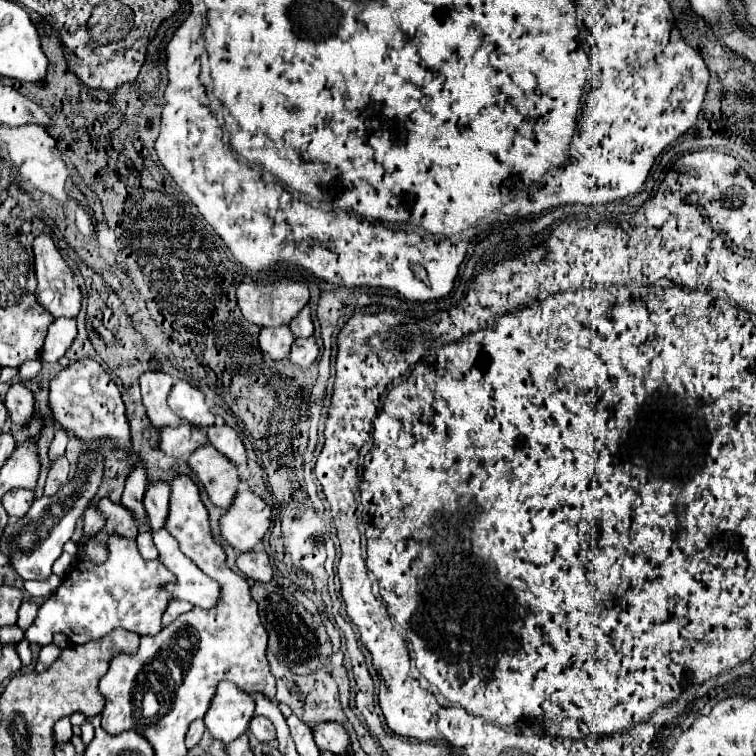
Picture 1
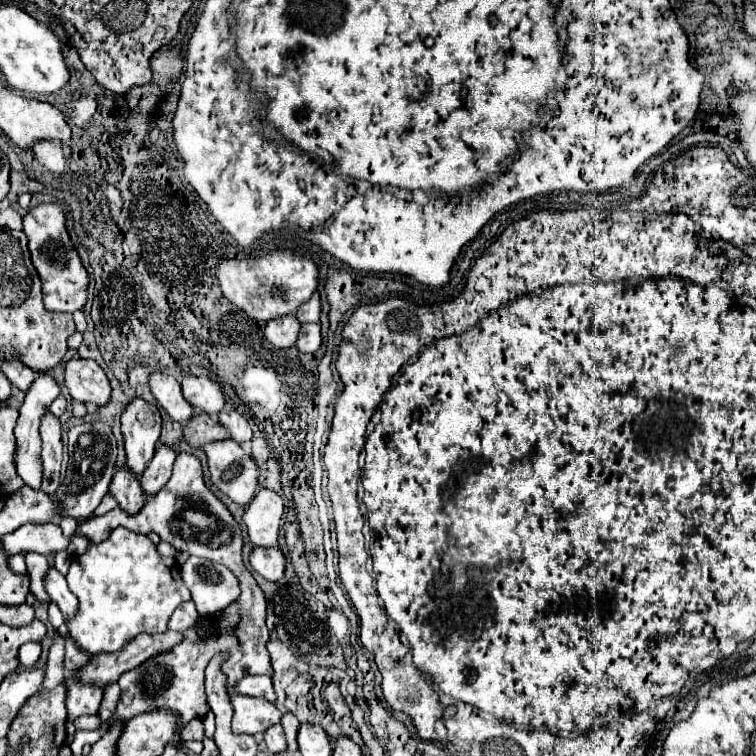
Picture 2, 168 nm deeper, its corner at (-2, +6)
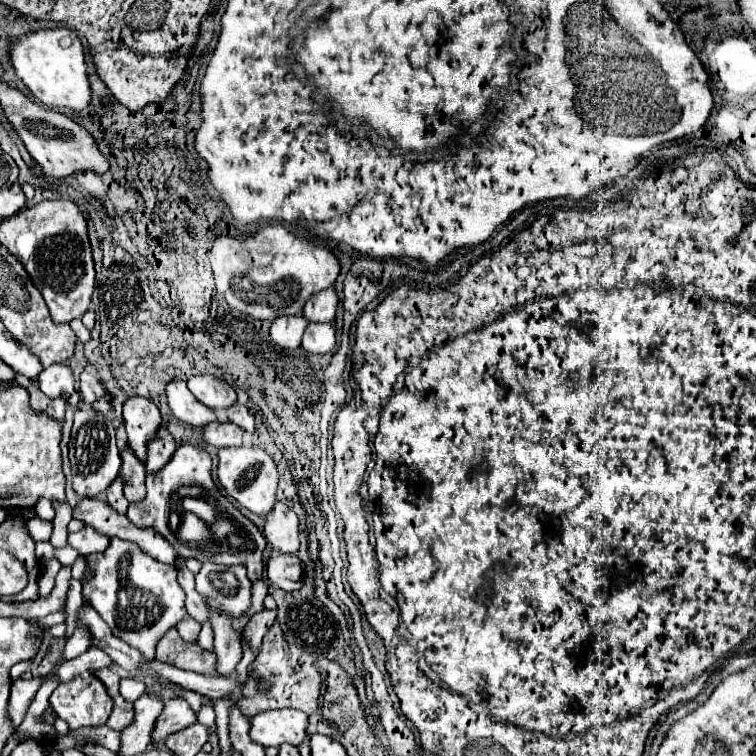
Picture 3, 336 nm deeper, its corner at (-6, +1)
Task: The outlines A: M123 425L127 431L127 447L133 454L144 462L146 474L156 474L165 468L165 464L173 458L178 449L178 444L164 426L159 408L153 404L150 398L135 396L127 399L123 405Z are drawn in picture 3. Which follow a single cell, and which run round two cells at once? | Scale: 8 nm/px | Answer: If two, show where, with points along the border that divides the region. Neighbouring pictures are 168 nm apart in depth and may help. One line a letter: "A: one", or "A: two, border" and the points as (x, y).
A: two, border (163, 426), (147, 444), (147, 457), (145, 461)

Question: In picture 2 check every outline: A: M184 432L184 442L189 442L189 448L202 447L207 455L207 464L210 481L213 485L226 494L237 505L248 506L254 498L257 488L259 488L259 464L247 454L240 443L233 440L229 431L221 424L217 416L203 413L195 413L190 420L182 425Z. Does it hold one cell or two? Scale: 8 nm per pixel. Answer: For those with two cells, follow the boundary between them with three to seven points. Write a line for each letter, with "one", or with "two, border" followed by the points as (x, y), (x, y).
A: two, border (230, 437), (210, 441), (202, 447)

